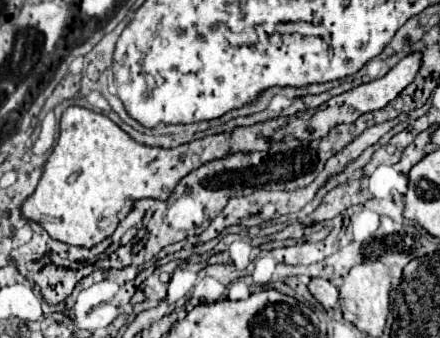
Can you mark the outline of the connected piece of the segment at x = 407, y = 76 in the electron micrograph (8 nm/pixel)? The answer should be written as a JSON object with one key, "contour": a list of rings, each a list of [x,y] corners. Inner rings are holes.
{"contour":[[[411,53],[403,57],[385,77],[331,97],[323,107],[315,111],[297,113],[293,117],[279,117],[273,121],[257,123],[253,127],[239,127],[231,133],[209,135],[175,149],[139,145],[109,117],[91,109],[69,107],[61,117],[59,141],[43,165],[43,173],[35,191],[23,201],[21,215],[27,221],[39,223],[57,241],[91,249],[93,245],[113,235],[117,225],[133,211],[135,201],[167,201],[177,183],[193,169],[199,169],[199,165],[223,159],[231,153],[267,151],[273,143],[285,139],[287,135],[297,137],[299,141],[317,141],[327,137],[327,133],[335,125],[353,123],[363,113],[383,109],[413,81],[419,65],[421,55]]]}

